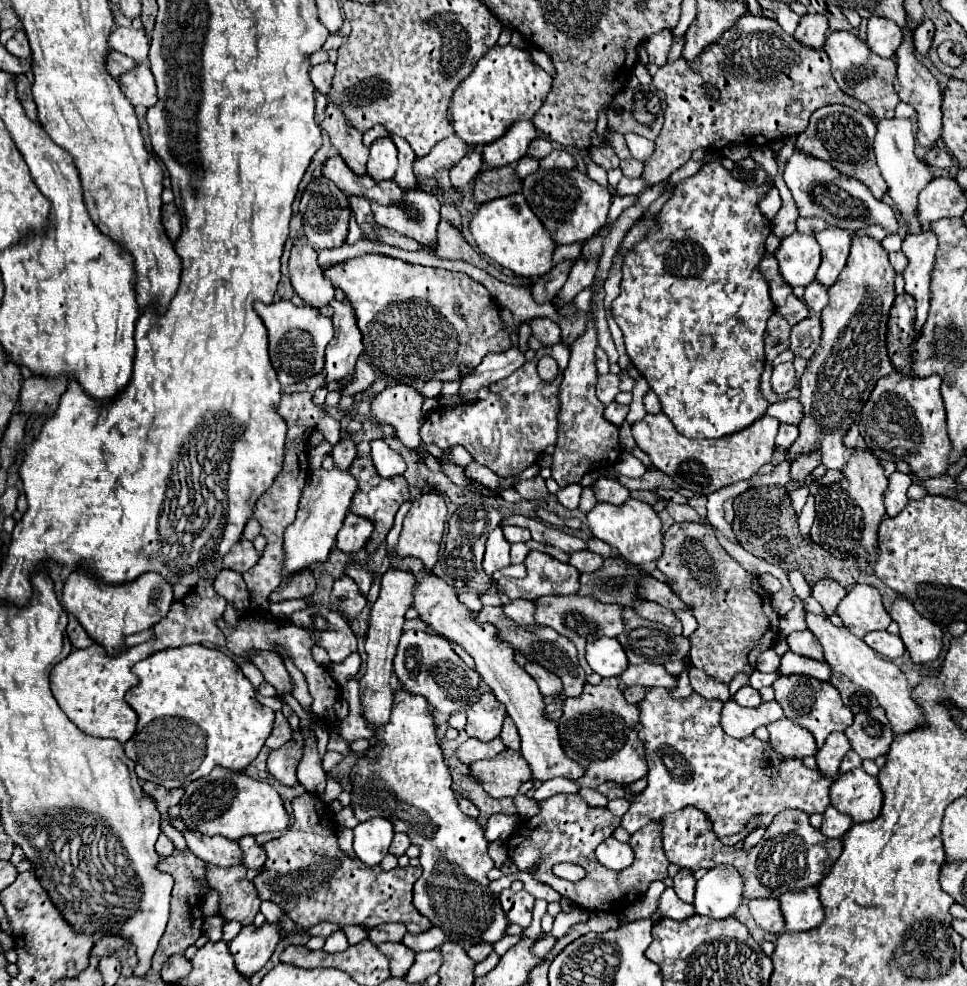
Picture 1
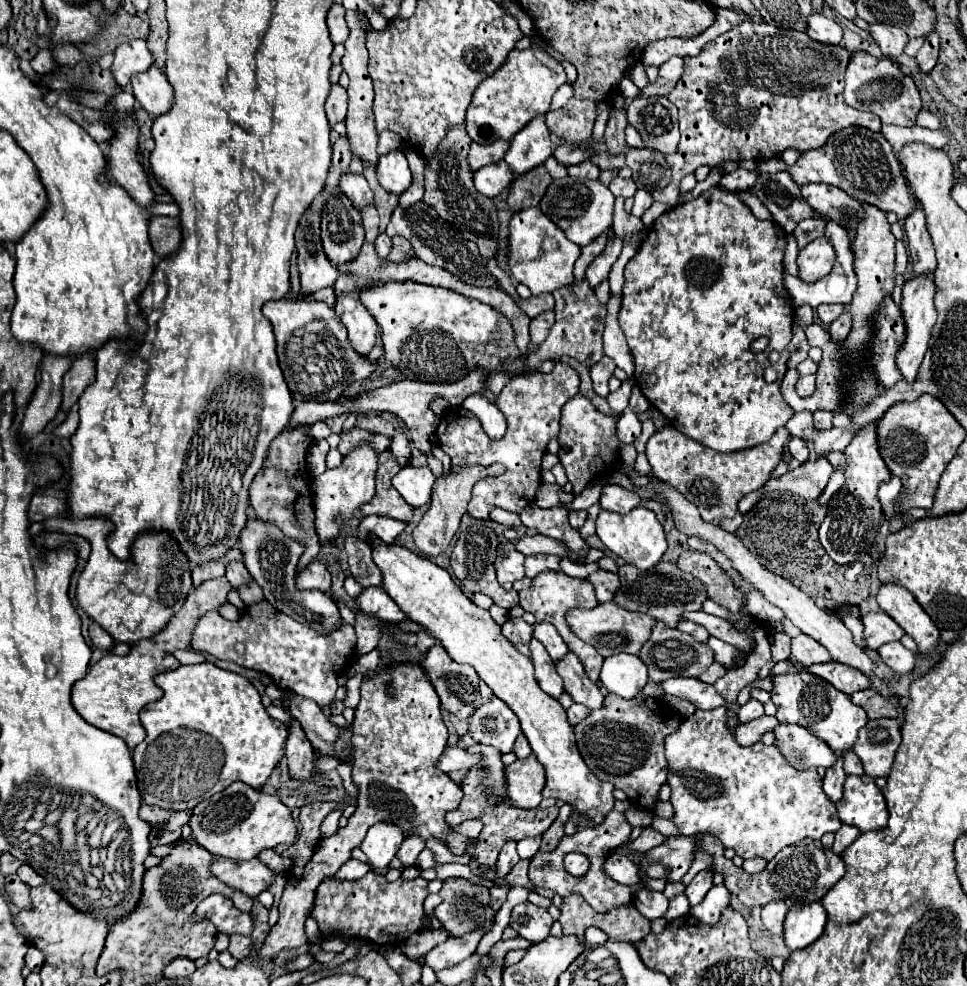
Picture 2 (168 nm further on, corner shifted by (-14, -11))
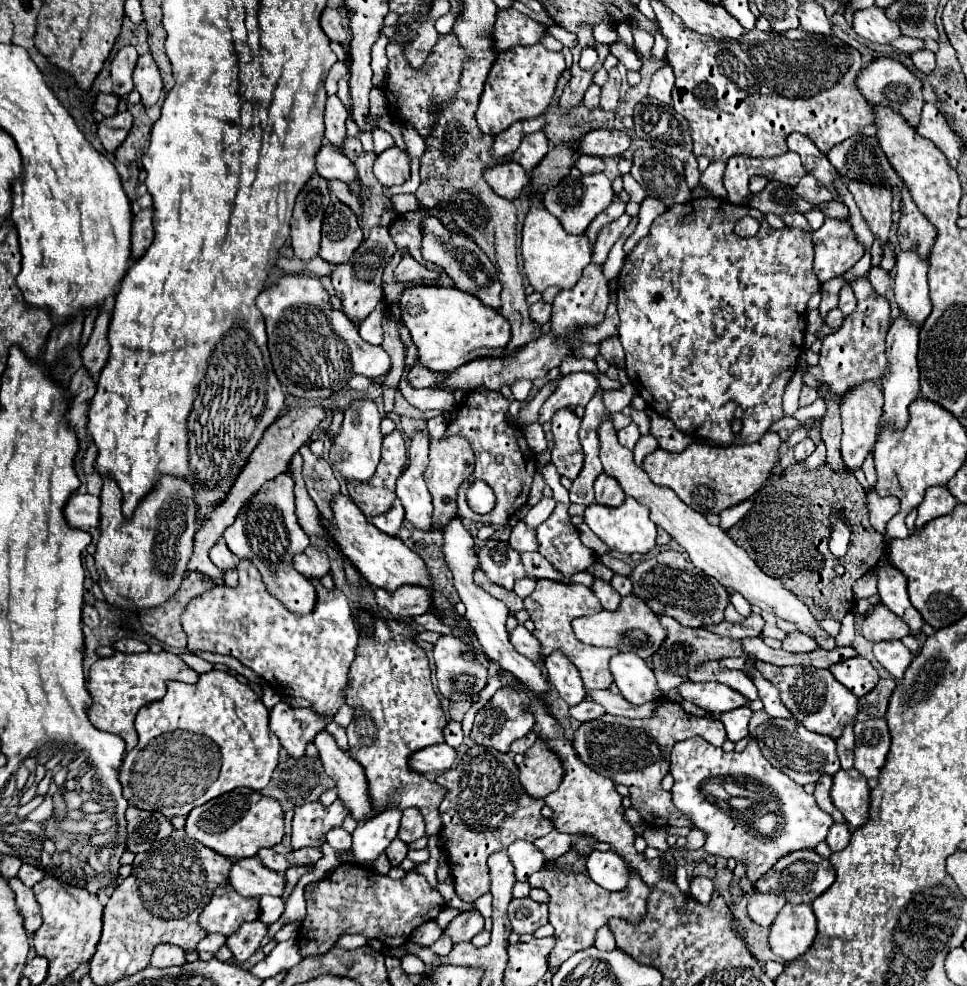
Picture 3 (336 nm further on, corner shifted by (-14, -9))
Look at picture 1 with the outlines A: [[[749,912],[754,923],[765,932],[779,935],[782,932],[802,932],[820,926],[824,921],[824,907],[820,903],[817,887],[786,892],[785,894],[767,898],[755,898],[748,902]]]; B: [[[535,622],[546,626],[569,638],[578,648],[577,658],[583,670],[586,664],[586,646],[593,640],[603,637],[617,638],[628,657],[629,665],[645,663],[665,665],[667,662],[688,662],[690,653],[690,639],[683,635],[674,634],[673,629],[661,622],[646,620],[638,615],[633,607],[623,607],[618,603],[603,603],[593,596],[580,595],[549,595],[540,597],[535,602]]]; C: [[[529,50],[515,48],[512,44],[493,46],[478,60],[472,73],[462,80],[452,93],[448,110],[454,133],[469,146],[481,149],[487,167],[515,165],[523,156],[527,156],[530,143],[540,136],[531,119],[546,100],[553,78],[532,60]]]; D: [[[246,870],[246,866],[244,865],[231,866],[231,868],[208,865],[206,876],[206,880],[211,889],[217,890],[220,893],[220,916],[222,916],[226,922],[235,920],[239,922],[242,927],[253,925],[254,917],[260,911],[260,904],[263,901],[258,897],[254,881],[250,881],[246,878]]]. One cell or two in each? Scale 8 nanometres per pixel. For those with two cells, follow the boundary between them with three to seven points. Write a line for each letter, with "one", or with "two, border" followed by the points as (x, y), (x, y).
A: two, border (777, 896), (778, 909), (781, 912), (785, 930)
B: two, border (623, 607), (621, 613), (623, 629), (617, 637)
C: two, border (530, 120), (525, 118), (518, 119), (496, 140), (483, 144), (480, 148)
D: one

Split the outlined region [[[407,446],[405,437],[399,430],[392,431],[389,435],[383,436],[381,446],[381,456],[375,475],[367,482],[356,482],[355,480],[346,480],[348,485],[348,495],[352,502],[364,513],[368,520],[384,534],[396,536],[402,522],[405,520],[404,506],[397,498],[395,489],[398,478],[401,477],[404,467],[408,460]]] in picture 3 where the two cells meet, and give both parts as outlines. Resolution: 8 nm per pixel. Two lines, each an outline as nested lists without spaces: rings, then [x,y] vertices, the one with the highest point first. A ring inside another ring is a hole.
[[[399,430],[392,431],[389,435],[383,436],[381,446],[381,456],[375,475],[367,482],[356,482],[355,480],[346,480],[348,485],[348,495],[352,502],[364,513],[368,520],[372,520],[376,515],[388,512],[397,498],[395,489],[398,478],[401,477],[404,467],[408,460],[407,446],[405,437]]]
[[[396,498],[390,510],[372,518],[371,523],[384,534],[396,536],[402,522],[405,520],[404,506],[400,499]]]

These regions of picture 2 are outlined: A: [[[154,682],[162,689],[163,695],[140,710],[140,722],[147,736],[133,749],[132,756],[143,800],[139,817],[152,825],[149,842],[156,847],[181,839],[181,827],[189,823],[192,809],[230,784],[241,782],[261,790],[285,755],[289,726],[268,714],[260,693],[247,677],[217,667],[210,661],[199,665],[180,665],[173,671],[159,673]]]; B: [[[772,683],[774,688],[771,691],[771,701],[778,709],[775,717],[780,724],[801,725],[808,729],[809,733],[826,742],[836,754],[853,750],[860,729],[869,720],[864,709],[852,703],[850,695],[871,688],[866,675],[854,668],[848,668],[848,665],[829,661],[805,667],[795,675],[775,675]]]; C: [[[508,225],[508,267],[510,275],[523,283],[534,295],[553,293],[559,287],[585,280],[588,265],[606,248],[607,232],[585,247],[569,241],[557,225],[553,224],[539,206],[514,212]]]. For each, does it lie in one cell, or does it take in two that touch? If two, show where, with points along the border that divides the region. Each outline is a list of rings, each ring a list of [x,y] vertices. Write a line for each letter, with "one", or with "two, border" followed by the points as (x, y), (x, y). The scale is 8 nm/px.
A: two, border (143, 803), (155, 804), (163, 808), (186, 810), (189, 813)
B: two, border (803, 669), (823, 678), (849, 696)
C: two, border (581, 247), (579, 255), (573, 264), (572, 274), (574, 281)

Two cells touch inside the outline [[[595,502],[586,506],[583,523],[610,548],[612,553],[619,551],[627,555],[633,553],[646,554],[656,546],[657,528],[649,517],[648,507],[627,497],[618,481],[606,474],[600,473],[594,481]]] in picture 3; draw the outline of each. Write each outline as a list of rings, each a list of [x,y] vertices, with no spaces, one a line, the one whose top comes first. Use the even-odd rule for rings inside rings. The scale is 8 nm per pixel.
[[[606,472],[598,475],[594,481],[593,489],[595,502],[599,505],[606,505],[606,507],[619,507],[624,503],[624,498],[627,496],[618,485],[618,481]]]
[[[626,496],[619,507],[606,507],[594,502],[586,506],[583,515],[583,523],[608,545],[612,553],[619,551],[627,555],[646,554],[656,546],[657,528],[649,517],[649,509],[632,497]]]

